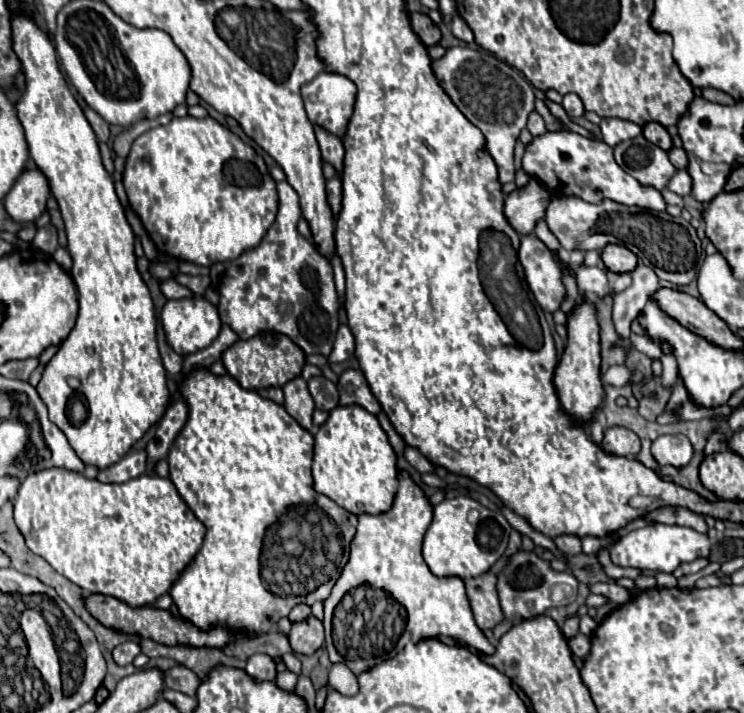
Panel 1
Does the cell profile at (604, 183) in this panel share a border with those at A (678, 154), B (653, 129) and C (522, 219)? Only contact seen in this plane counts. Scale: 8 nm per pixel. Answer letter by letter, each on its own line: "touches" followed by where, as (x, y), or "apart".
A: apart
B: apart
C: touches (542, 184)

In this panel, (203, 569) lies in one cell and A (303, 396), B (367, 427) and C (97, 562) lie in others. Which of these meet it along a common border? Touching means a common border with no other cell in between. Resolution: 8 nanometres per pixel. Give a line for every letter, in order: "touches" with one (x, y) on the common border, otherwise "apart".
A: touches (294, 419)
B: touches (321, 492)
C: touches (196, 518)

